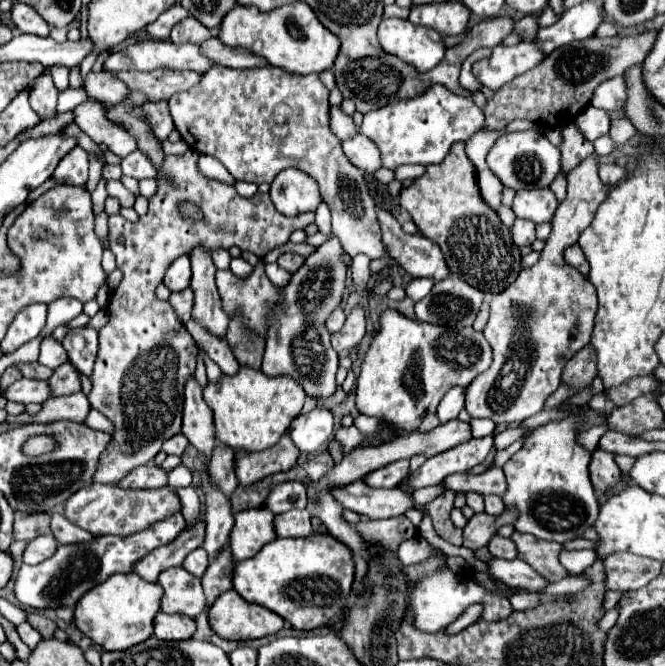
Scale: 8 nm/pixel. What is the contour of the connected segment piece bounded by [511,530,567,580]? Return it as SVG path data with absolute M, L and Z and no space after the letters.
M515 530L511 534L511 540L517 546L517 552L529 552L529 562L533 564L533 568L545 568L549 570L551 580L559 580L567 574L567 570L563 570L563 566L559 564L557 556L559 556L559 544L555 542L539 542L537 538L531 538L531 534L523 534L519 530Z

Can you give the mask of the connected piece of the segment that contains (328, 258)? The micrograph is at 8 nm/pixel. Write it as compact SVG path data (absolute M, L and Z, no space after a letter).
M331 236L331 240L319 246L315 254L307 256L305 264L293 274L291 282L285 286L285 304L269 326L261 365L267 376L291 376L303 386L307 396L317 400L329 398L337 390L335 374L339 368L339 356L331 348L331 334L325 330L323 322L327 314L341 304L347 288L347 270L343 270L339 254L343 254L343 248L339 246L339 240Z

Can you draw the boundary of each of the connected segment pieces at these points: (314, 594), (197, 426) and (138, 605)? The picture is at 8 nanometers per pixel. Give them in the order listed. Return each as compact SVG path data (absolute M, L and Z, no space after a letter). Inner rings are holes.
M329 534L275 538L253 558L237 562L233 568L233 588L241 598L277 612L297 630L313 630L339 616L349 600L351 584L351 552Z
M195 376L187 378L185 384L185 410L181 432L197 450L201 450L207 458L211 458L211 452L215 448L213 414L207 402L203 400L203 388L195 380Z
M111 574L99 586L93 586L75 606L75 626L97 642L103 650L127 650L153 634L153 616L159 612L163 588L133 574Z

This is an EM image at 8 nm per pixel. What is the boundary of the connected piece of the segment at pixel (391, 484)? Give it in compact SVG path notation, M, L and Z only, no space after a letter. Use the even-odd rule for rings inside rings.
M399 460L393 464L387 464L375 472L371 472L365 482L369 486L379 486L379 488L395 488L405 476L409 474L409 460Z

